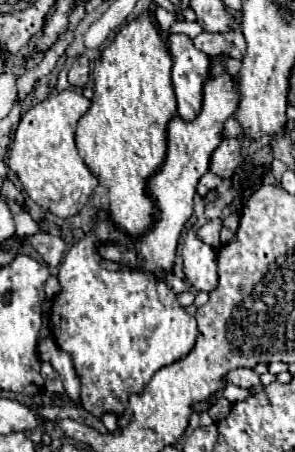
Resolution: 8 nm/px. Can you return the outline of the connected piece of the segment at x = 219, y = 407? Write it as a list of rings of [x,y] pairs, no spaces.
[[[221,397],[209,408],[208,413],[215,422],[219,422],[229,414],[231,406],[227,399]]]

